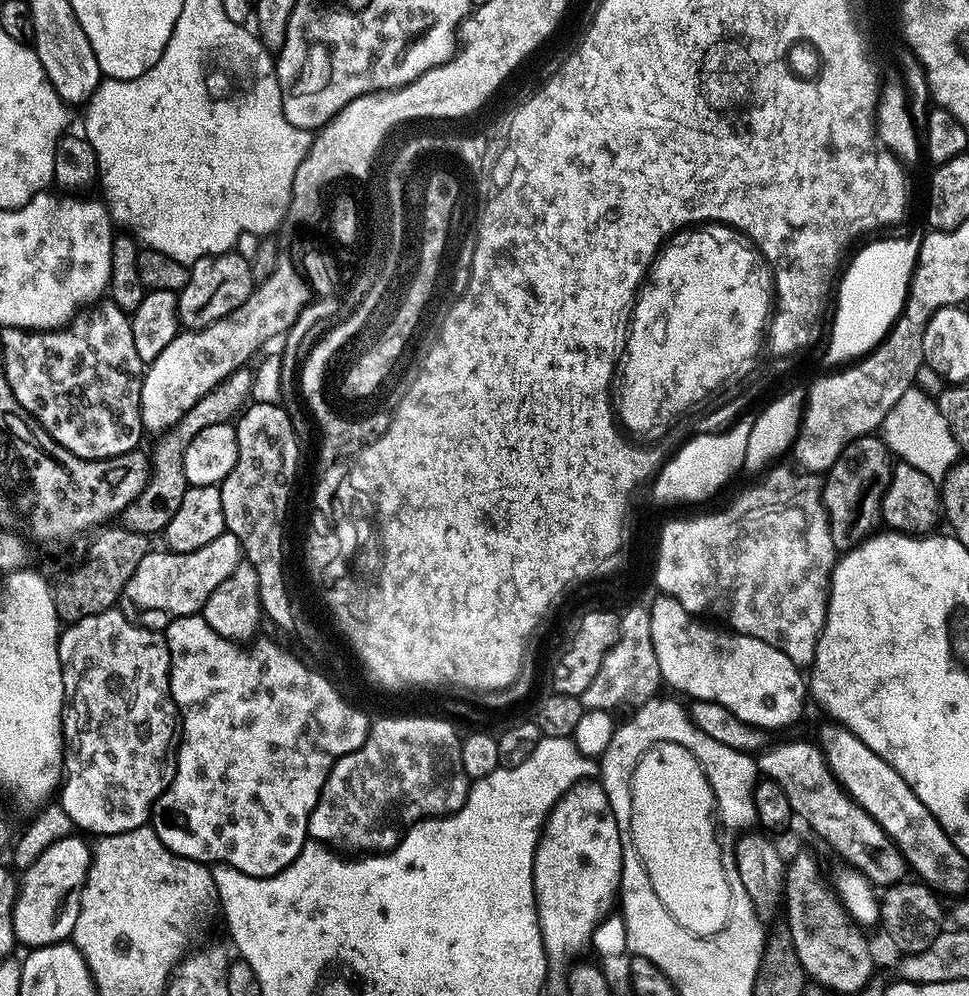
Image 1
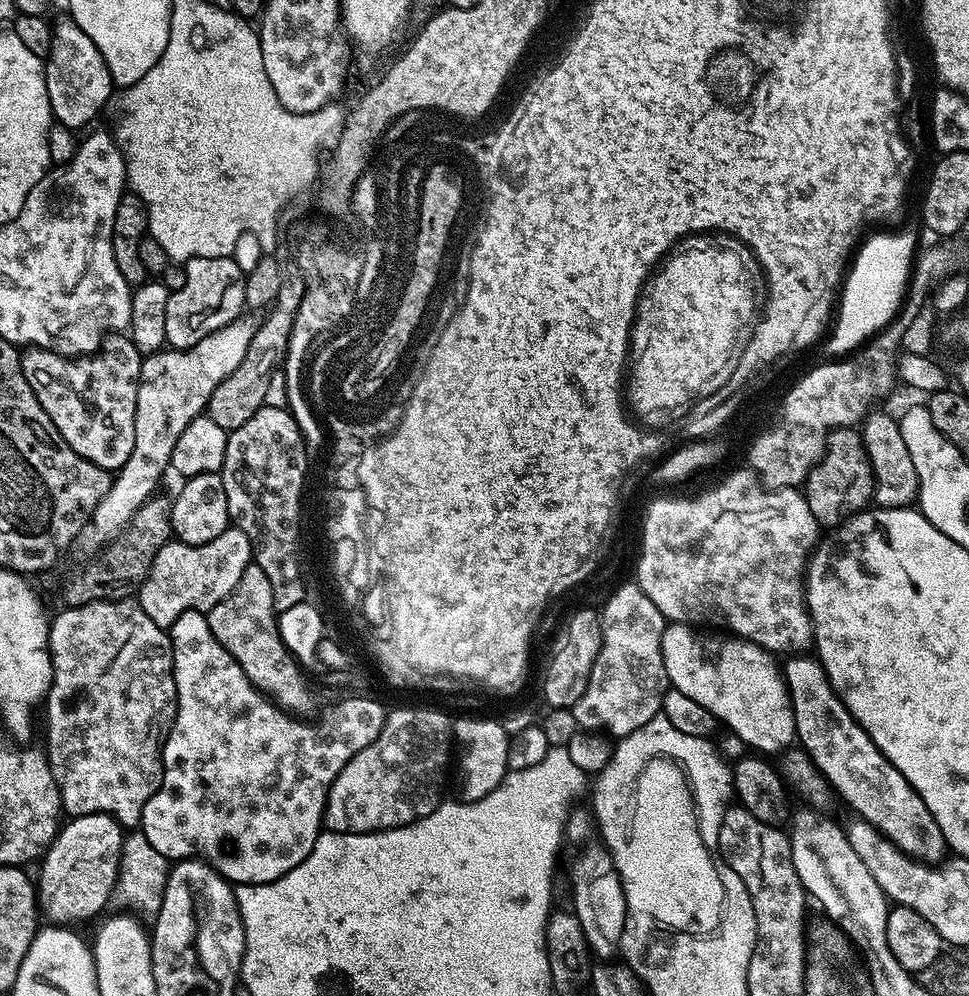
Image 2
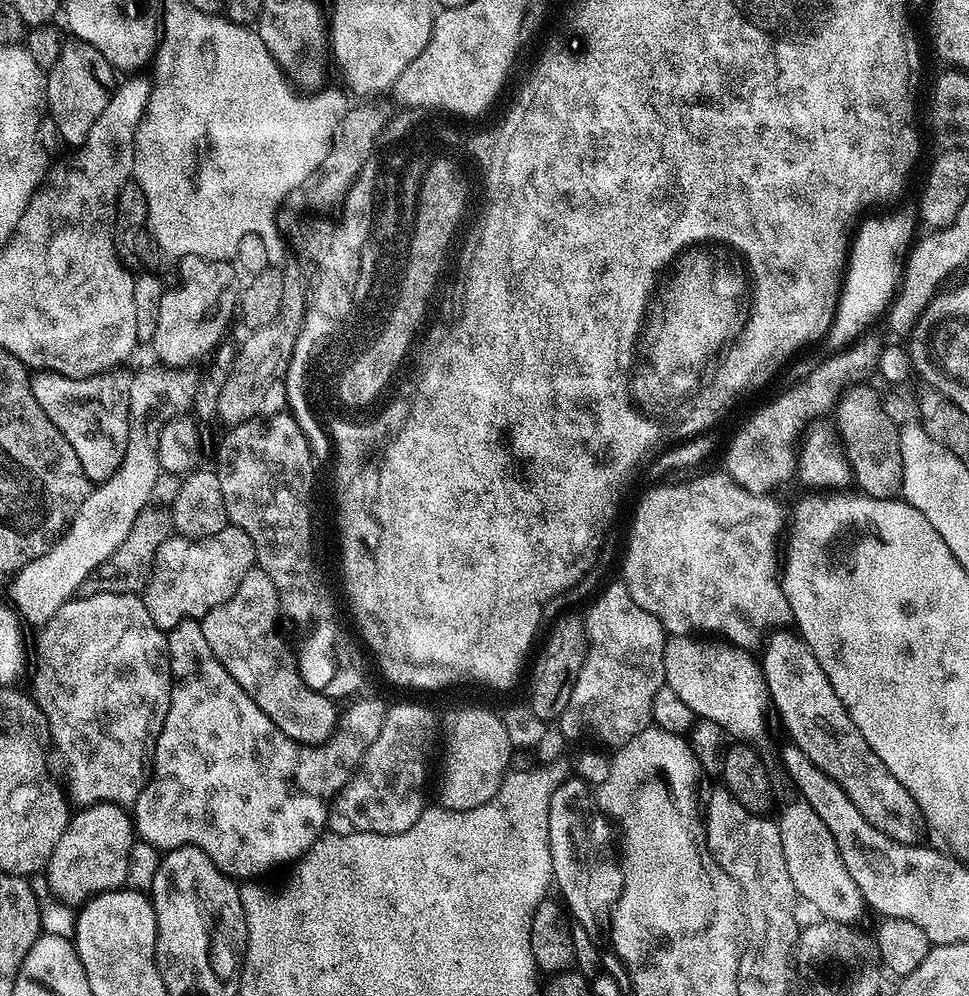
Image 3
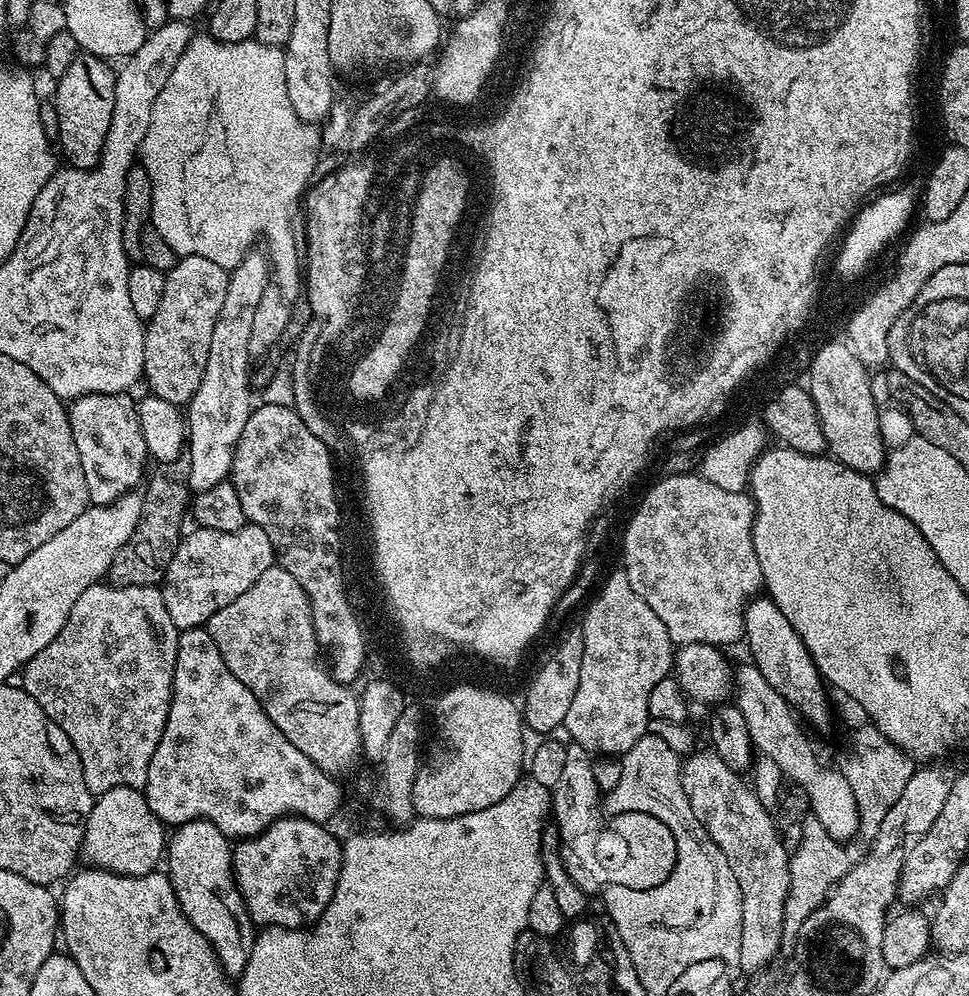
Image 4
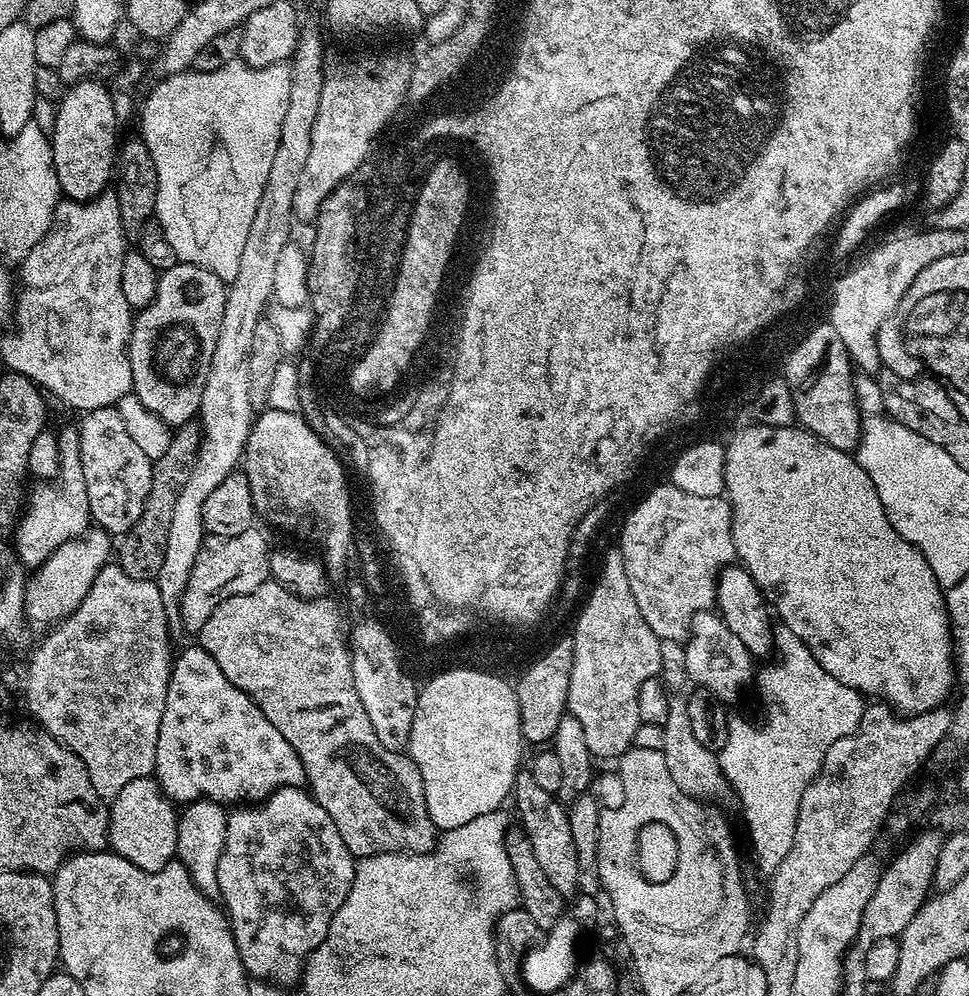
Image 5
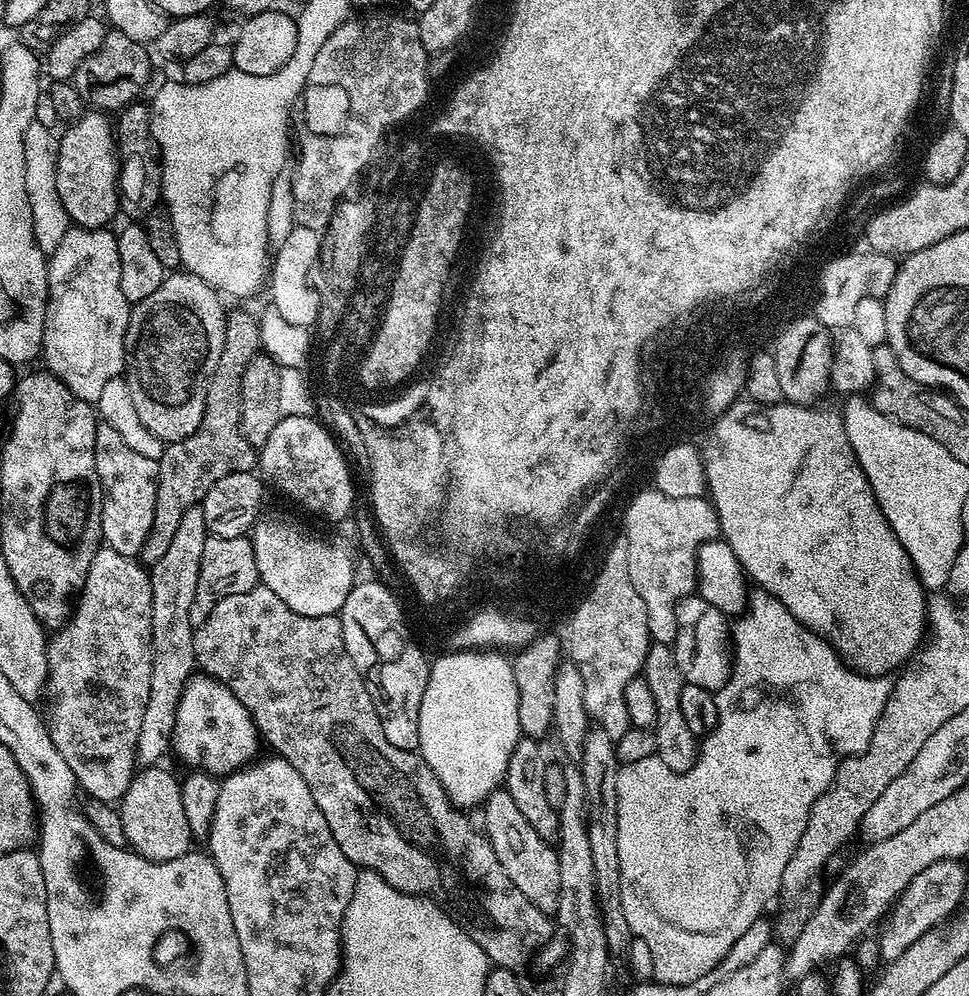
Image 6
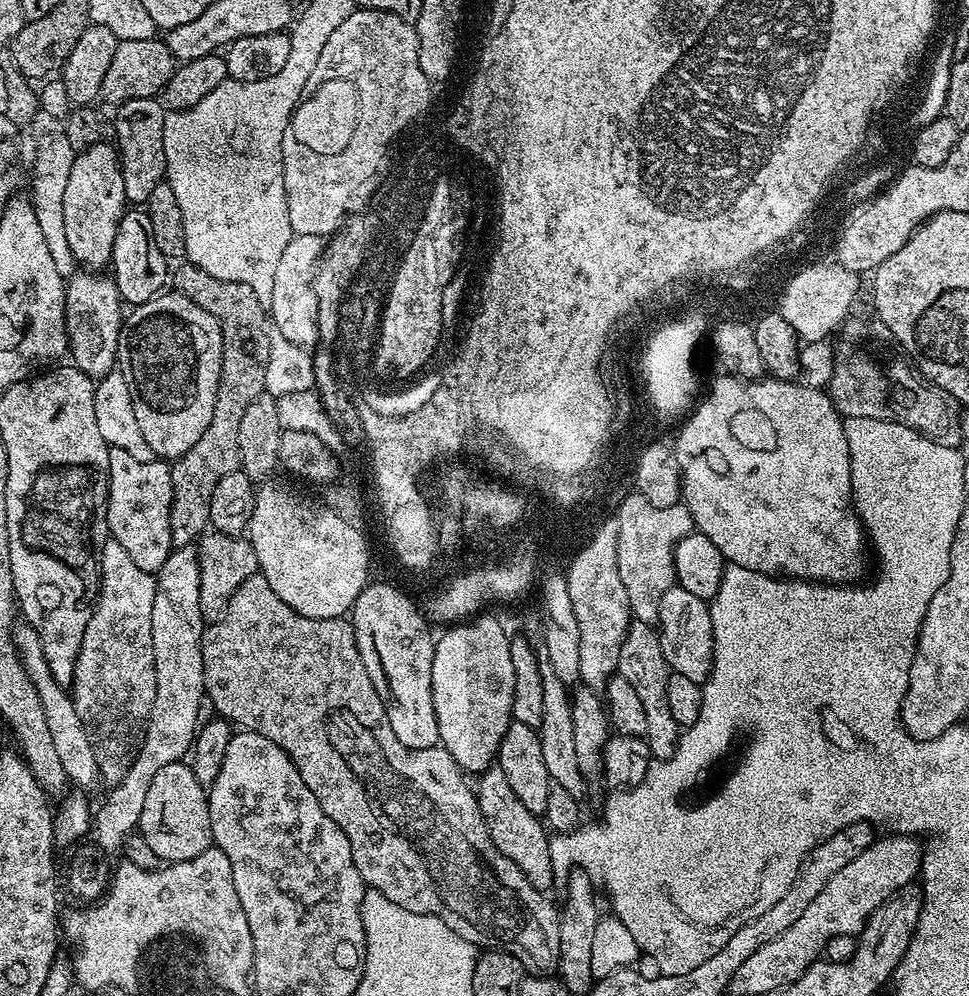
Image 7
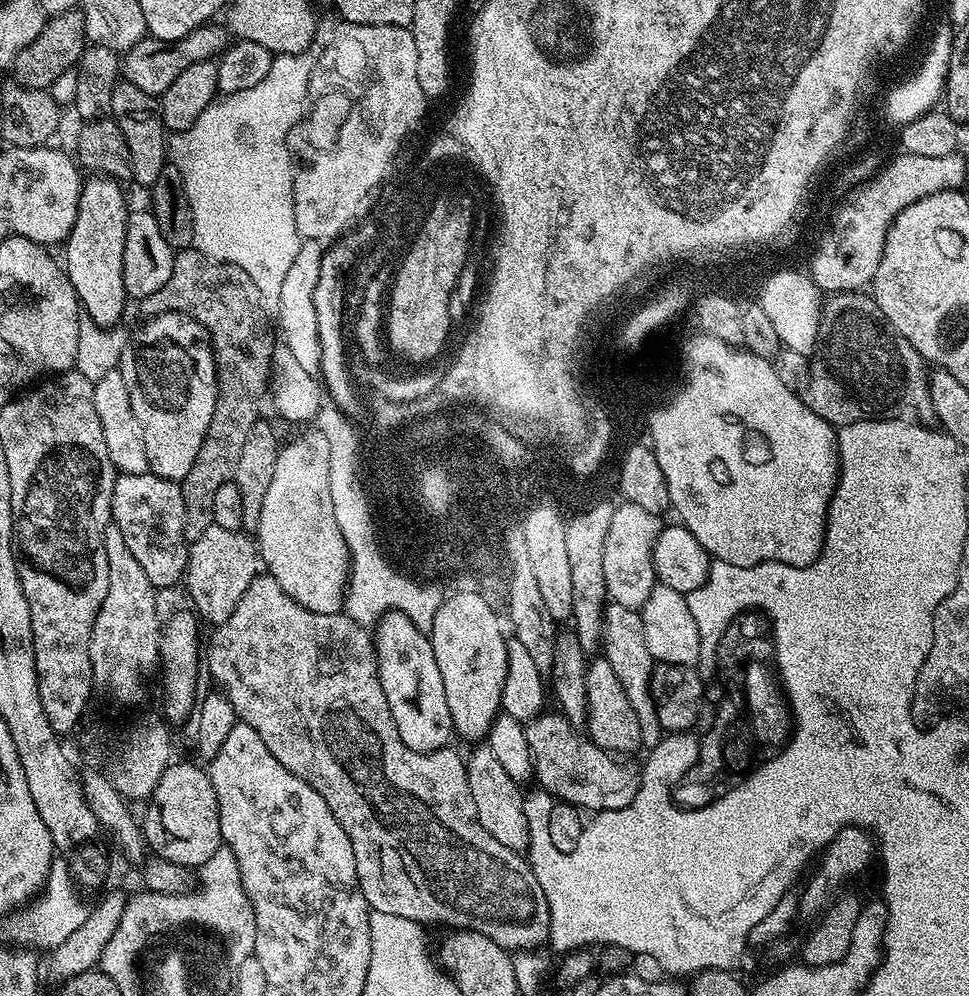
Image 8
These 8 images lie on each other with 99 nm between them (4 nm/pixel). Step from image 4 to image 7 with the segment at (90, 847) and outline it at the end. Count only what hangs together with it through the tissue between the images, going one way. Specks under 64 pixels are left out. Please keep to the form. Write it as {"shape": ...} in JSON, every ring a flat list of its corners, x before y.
{"shape":[[191,763,162,766,150,782,150,791,142,805,138,832,154,854,164,862,189,860,202,854,212,844,206,788,195,777]]}

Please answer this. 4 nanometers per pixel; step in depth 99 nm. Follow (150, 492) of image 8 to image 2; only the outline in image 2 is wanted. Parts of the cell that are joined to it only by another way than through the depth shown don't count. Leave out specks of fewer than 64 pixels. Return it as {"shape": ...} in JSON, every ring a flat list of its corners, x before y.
{"shape":[[109,334,105,336,100,347,97,348,95,352,86,356,63,356,57,352,46,350,45,348,29,347,20,357,22,374,26,374,26,382,30,386,30,390,34,390,36,401,40,403,42,410,46,410,46,414,50,418,50,422,54,422,54,426,58,430,58,434,62,434,62,438,82,458,86,458,90,462,94,462,100,468,107,468,109,470,118,470,126,462,126,458,130,458,130,450,134,450,134,414,136,413,136,395,138,394,138,386,140,385,141,363,141,352,139,352,134,346,132,339,124,334]]}

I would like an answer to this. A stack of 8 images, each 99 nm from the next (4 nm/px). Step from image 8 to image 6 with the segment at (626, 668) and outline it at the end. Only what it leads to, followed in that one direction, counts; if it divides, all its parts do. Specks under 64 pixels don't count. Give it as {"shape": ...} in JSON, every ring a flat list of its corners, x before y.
{"shape":[[649,643,642,678,650,686,650,690,654,693,654,702,658,705,658,718,654,729,656,755,676,772,688,772,696,765,698,737,690,734,690,726,686,726,686,718,682,714,682,690,686,681,678,670,676,656,669,645]]}

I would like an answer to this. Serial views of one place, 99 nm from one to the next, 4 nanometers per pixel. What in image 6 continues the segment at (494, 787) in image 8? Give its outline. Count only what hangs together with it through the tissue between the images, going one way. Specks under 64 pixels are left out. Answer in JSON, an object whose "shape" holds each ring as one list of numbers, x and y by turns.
{"shape":[[497,790,488,795,482,805,484,825,482,831,492,841,492,849,498,854,498,862,502,862,502,870,506,870,506,878,518,886,518,891,533,906,538,906,542,914,555,917,558,910,558,894,562,890,562,877,558,875,558,854,549,841,543,840,534,830,534,826,526,822,525,815,518,810,517,803,505,790]]}

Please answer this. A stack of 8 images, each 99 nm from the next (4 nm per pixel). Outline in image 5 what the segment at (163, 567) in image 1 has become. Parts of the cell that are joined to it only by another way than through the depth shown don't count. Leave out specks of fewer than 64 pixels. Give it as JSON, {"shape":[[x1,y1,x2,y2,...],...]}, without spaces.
{"shape":[[253,526,233,536,205,535,198,558,194,558,194,570,190,570,186,590,180,599,180,624,186,631,200,633,202,626,206,626,206,618,210,618,210,614,214,614,226,598,250,594,250,590,258,590,258,586,269,579,270,547,258,528]]}

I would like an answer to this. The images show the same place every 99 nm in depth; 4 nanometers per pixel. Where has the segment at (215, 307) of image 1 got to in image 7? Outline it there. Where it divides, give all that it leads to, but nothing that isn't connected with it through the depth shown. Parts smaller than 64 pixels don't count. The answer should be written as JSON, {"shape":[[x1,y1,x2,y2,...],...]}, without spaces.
{"shape":[[165,290,154,299,147,300,145,304,135,305,129,312,132,313,129,316,127,313,120,330,120,348,116,352,118,371,123,374,130,386,130,398,134,402,134,418,138,418,138,430,142,430,142,438,146,438,146,443,150,445,153,457,171,462,182,454,186,454,186,450,190,450,190,446,194,446,194,442,198,442,198,438,202,438,202,434,206,434,206,426,210,426,210,418,214,418,214,402,218,398,220,367,224,361,222,330,220,323,214,318,214,314,202,310,202,306,198,306,198,302,194,302,175,290]]}

